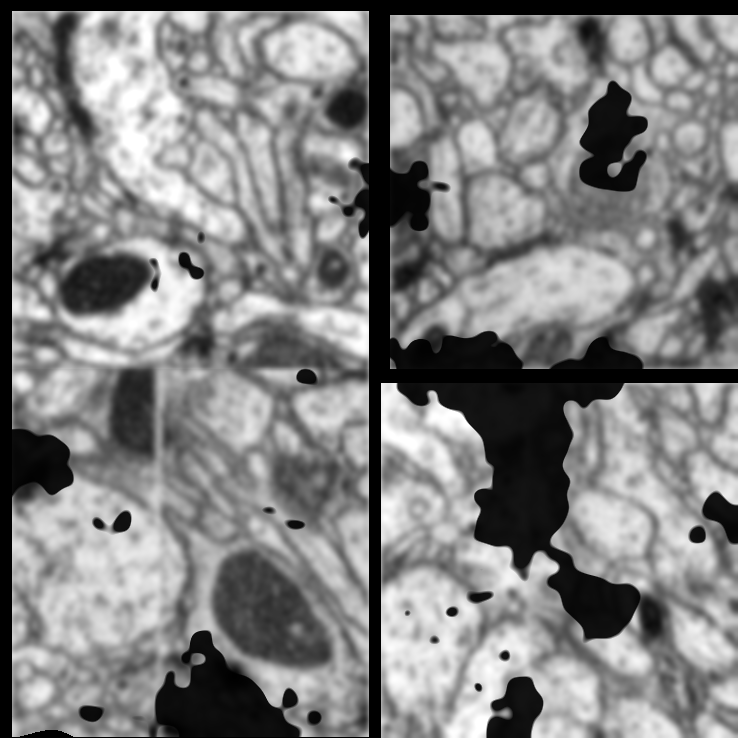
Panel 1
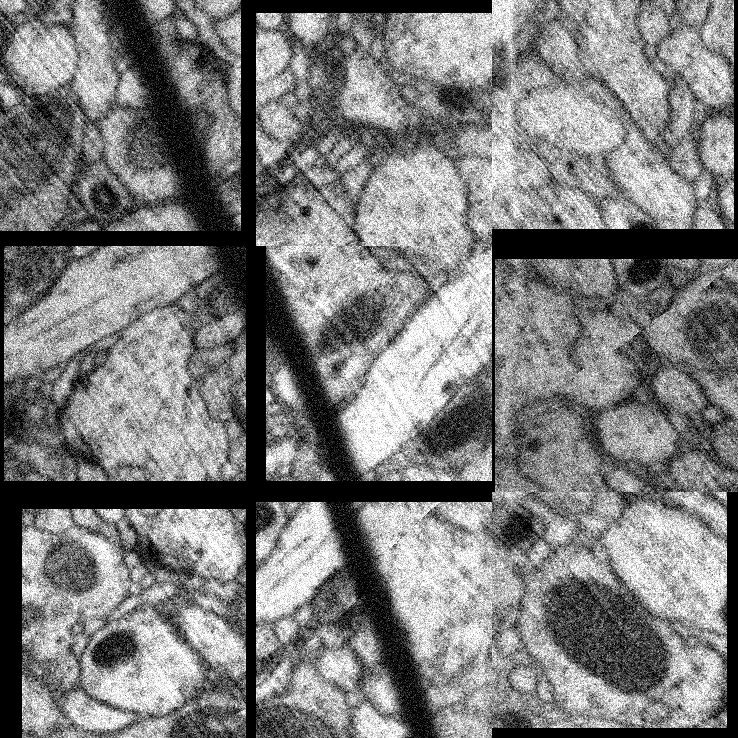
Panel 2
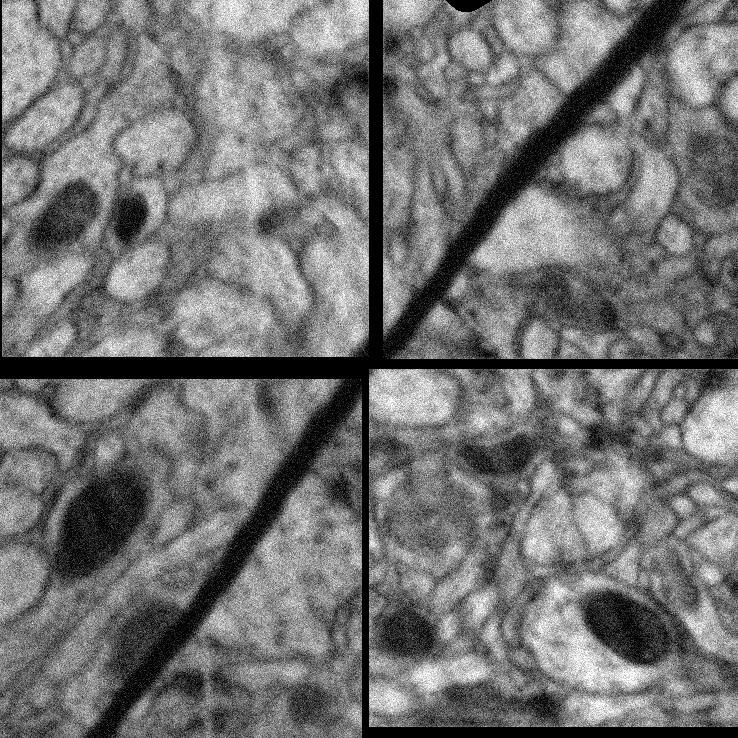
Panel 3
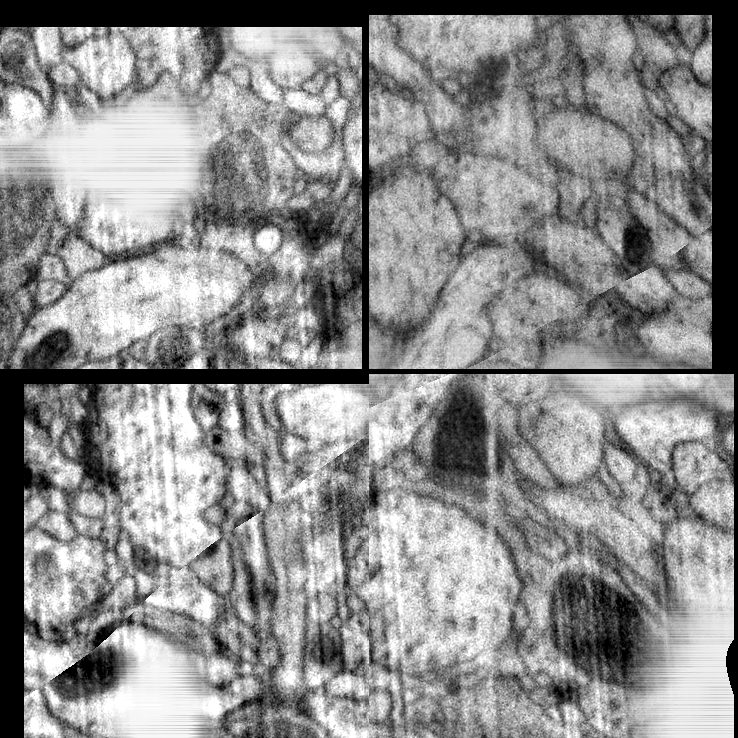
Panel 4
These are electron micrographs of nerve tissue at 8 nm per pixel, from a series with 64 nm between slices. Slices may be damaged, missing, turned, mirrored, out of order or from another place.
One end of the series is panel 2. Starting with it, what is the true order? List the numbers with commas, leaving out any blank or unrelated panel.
2, 4, 1, 3

